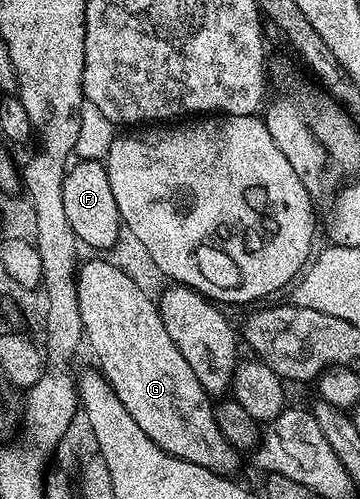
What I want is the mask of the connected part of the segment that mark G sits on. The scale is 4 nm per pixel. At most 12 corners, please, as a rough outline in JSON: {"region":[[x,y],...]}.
{"region":[[76,271],[97,369],[164,452],[229,475],[239,451],[157,301]]}

